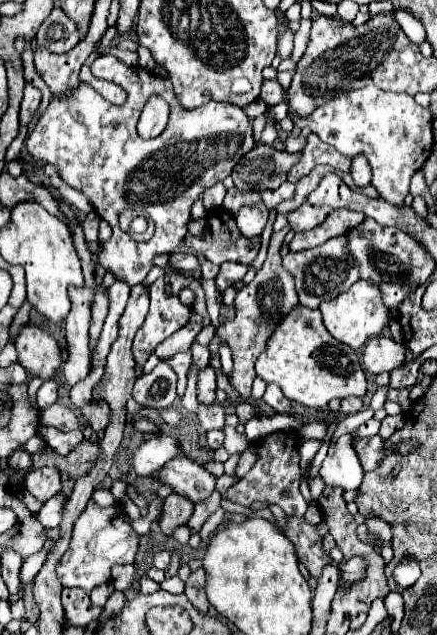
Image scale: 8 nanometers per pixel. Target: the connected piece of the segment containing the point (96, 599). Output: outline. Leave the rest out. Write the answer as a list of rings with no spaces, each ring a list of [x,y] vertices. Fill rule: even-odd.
[[[107,583],[107,585],[99,585],[95,591],[91,591],[91,603],[97,605],[97,607],[103,607],[105,601],[109,599],[109,595],[111,595],[113,591],[115,591],[115,589],[113,589],[111,583]]]

